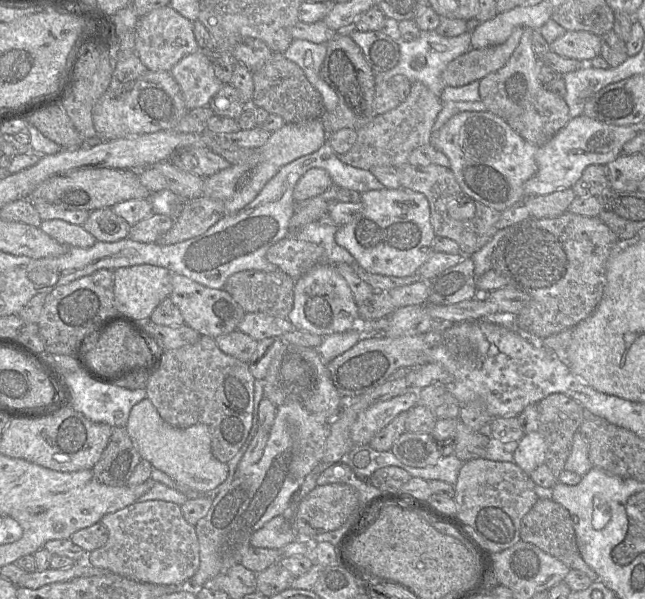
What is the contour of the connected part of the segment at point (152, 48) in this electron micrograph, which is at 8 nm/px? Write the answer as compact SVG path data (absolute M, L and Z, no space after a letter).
M171 6L154 9L138 18L134 51L148 70L170 72L182 58L199 49L193 32L193 22L180 15Z

